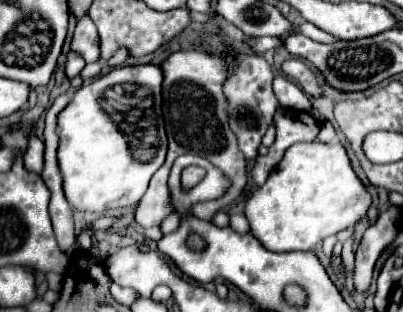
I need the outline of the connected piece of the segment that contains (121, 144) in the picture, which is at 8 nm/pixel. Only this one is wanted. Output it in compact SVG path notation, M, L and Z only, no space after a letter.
M136 65L136 67L114 69L114 71L98 77L98 79L94 79L92 83L82 85L74 93L72 101L68 103L68 107L58 115L58 135L60 135L58 163L60 163L62 177L64 177L64 193L66 193L68 203L74 209L78 209L78 211L102 213L104 209L134 207L142 199L142 195L146 193L150 177L162 167L164 155L167 154L168 140L166 135L166 143L162 141L162 145L158 149L158 155L154 155L154 159L150 159L150 163L138 163L138 161L134 161L126 135L122 135L122 131L118 131L118 127L114 127L114 123L110 123L110 119L106 119L106 113L102 111L102 107L98 107L98 99L102 99L102 91L106 91L106 87L114 87L114 83L138 83L138 85L144 85L150 91L154 91L154 97L160 99L162 67L160 65Z

